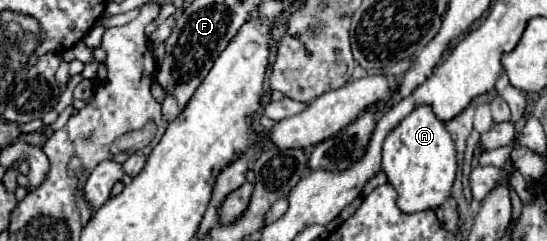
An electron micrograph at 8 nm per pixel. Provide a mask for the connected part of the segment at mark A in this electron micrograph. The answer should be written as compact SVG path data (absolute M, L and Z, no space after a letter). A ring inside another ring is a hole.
M427 104L417 106L387 134L383 142L381 168L399 194L397 206L407 214L429 208L435 210L447 200L457 172L455 144L451 134L445 130L445 124Z

